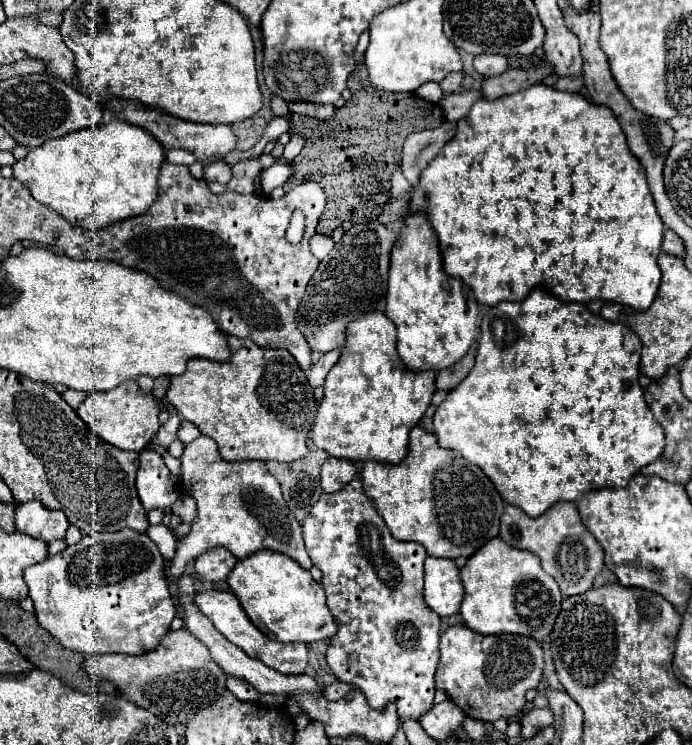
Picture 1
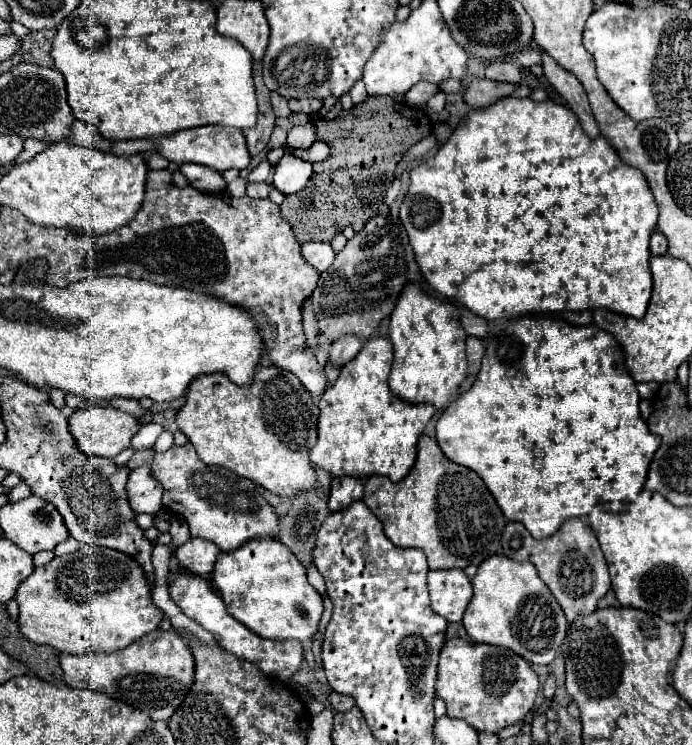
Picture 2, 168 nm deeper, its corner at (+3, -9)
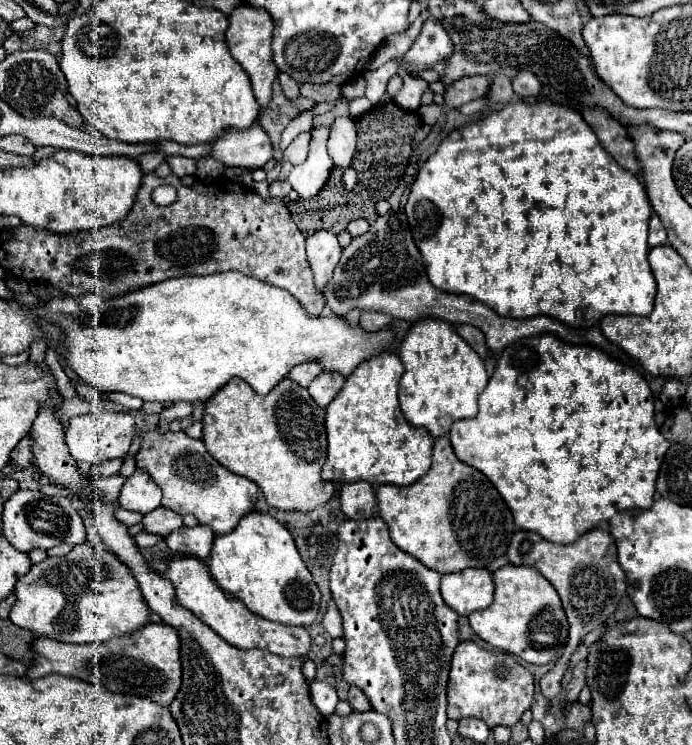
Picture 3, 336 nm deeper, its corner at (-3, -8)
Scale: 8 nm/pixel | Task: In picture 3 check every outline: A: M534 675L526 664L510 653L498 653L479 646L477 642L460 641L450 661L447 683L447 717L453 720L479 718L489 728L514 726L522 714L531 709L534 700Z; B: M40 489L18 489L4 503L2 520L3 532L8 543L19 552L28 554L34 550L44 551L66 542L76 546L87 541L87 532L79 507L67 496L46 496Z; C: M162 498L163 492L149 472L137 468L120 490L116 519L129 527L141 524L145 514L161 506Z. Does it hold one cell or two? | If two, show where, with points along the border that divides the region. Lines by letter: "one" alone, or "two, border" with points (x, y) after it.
A: one
B: one
C: two, border (118, 506), (131, 510), (144, 514)

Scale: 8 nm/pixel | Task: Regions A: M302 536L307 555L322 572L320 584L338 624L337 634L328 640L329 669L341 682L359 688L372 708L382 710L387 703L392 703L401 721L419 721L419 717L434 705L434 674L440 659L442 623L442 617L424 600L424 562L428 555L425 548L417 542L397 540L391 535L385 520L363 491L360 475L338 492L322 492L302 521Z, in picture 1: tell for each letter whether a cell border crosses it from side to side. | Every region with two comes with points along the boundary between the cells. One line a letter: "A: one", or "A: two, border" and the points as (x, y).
A: one

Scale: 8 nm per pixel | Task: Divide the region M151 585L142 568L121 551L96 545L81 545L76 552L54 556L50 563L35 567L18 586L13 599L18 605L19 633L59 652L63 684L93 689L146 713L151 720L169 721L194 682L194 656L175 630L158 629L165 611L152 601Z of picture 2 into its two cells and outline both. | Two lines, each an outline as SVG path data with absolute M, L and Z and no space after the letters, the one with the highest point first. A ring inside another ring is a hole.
M81 545L76 552L54 556L47 565L35 567L20 583L13 597L19 610L19 633L32 643L47 645L59 653L114 653L157 629L165 618L165 611L154 605L151 590L144 571L129 555L106 547Z
M155 629L114 653L59 653L63 684L93 689L146 713L151 720L169 721L194 682L194 656L175 630Z

